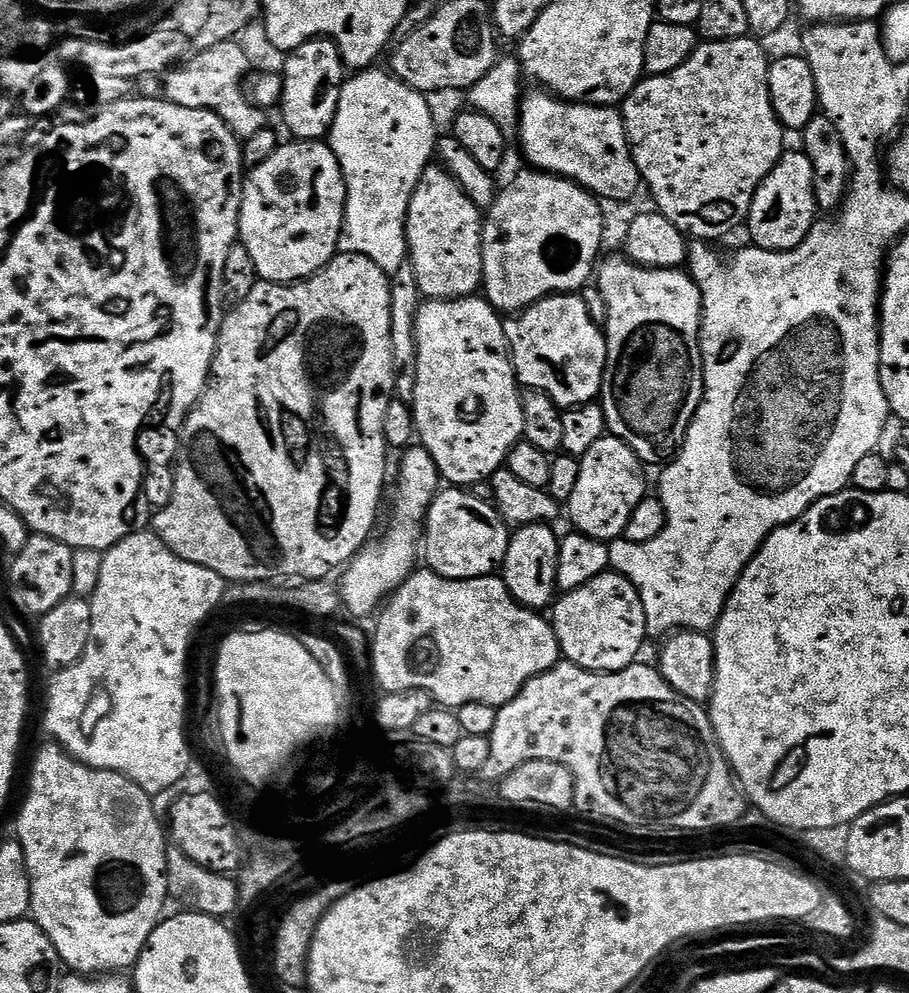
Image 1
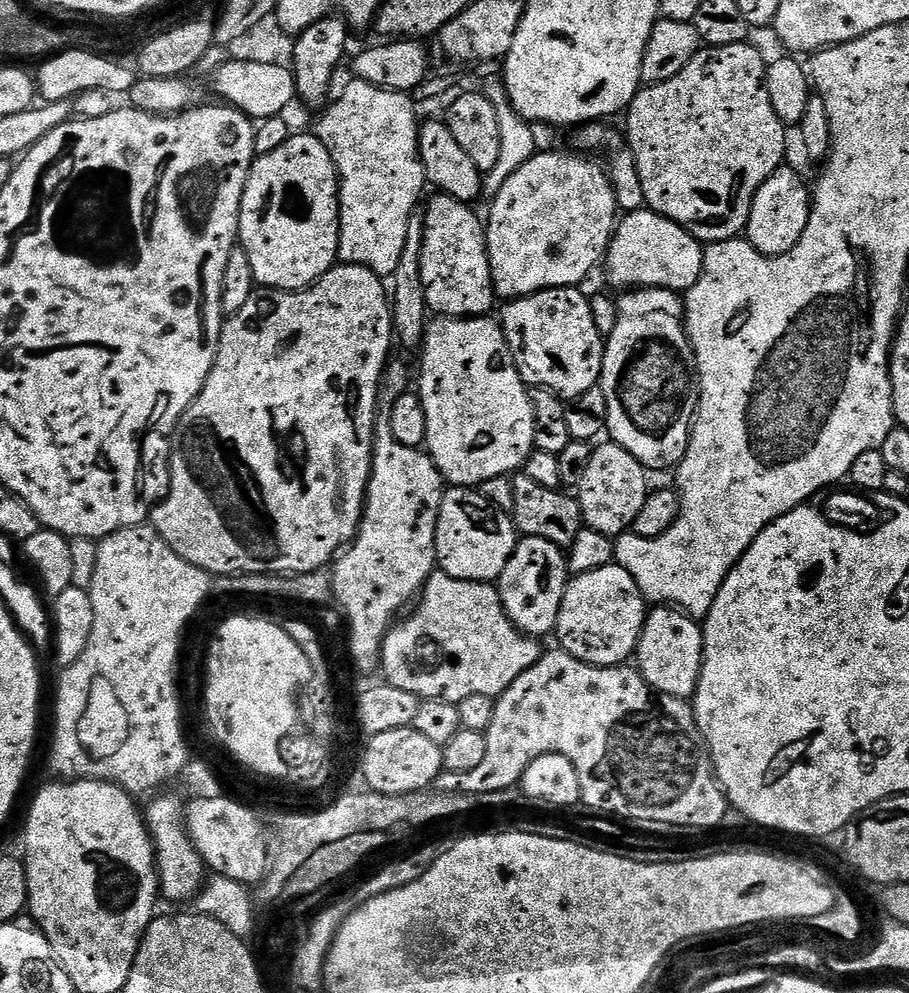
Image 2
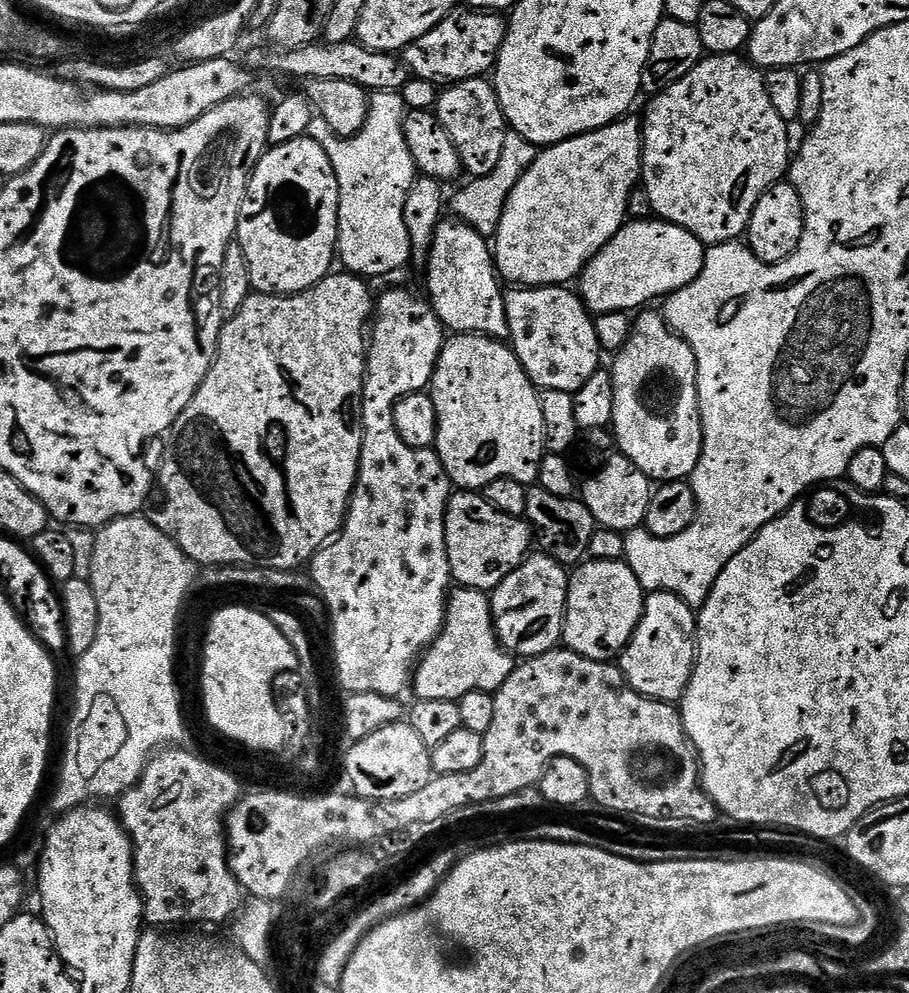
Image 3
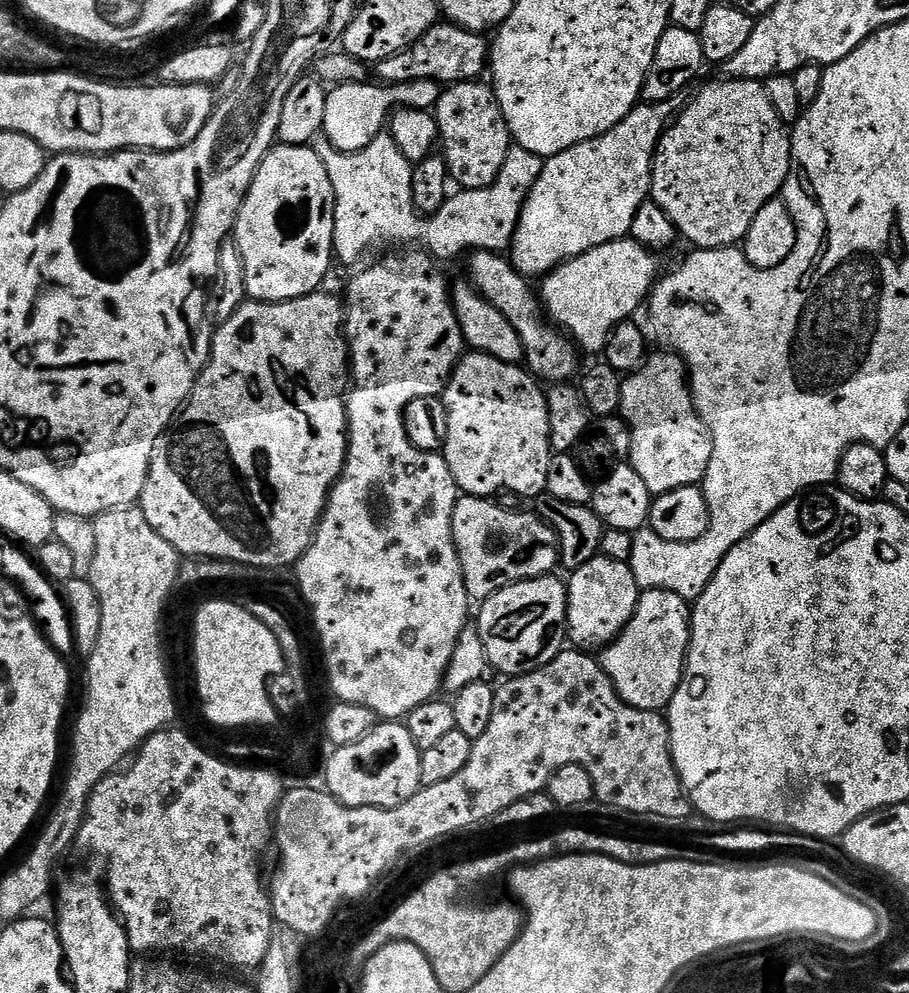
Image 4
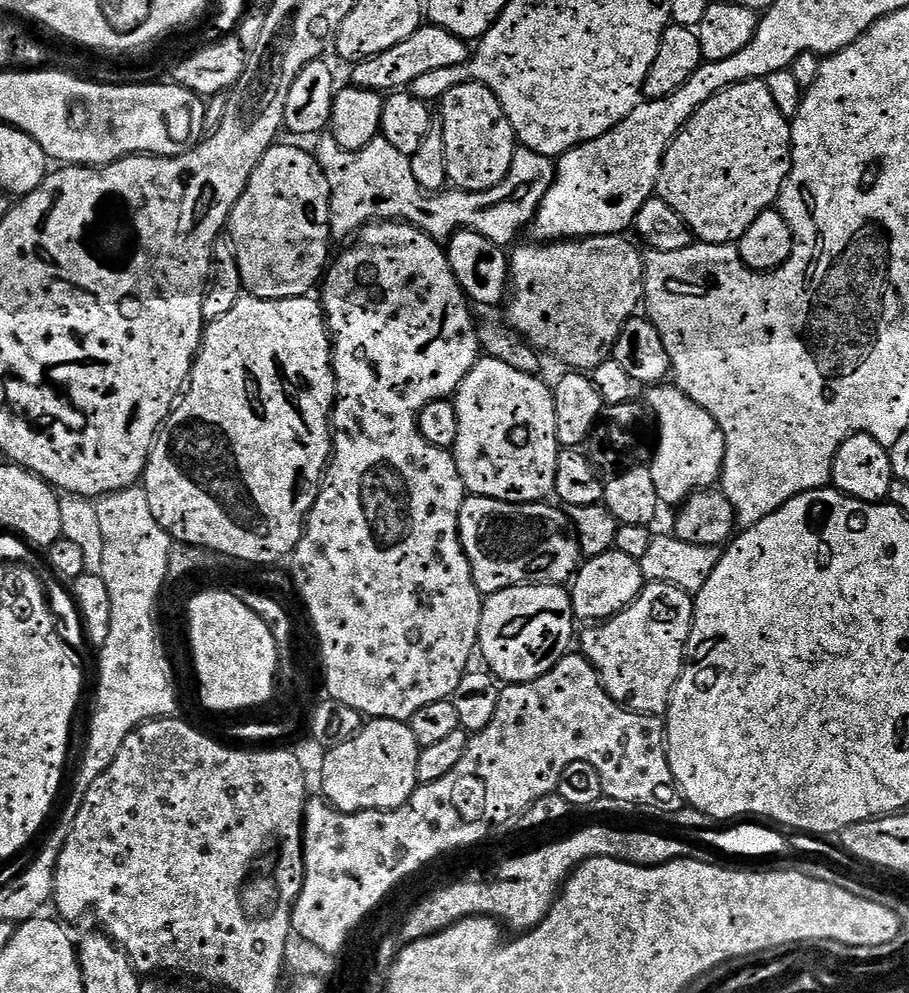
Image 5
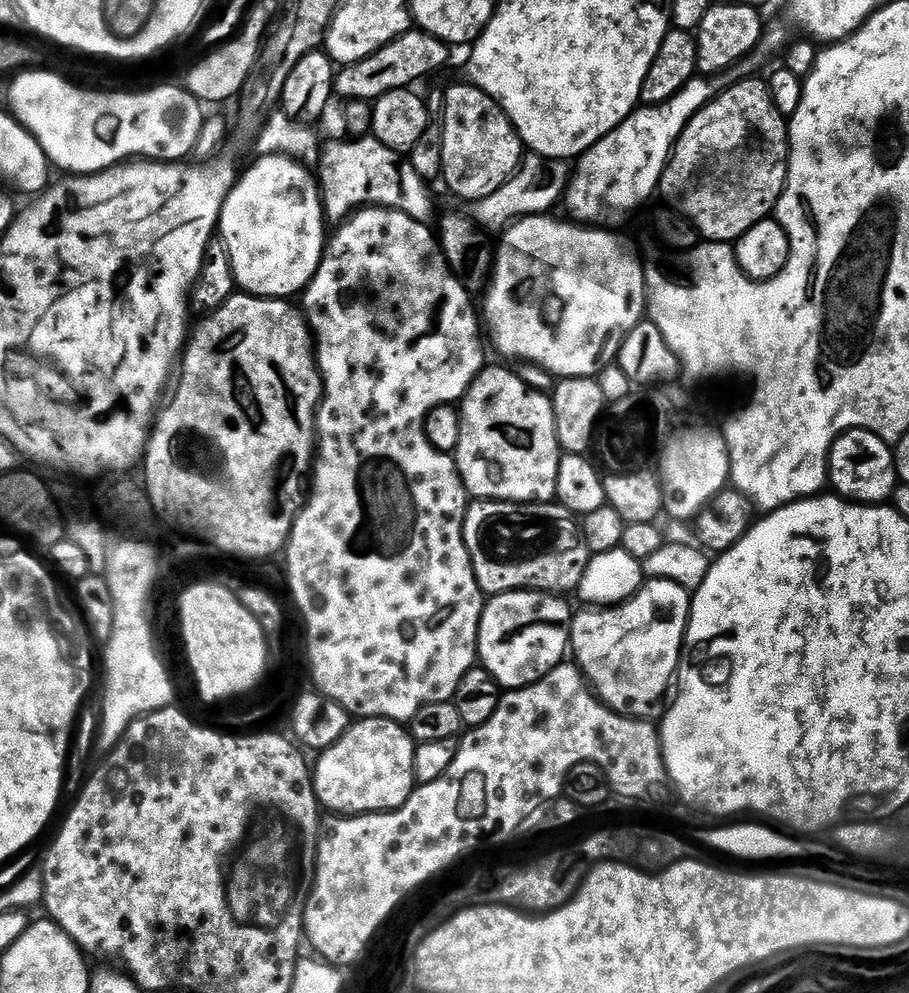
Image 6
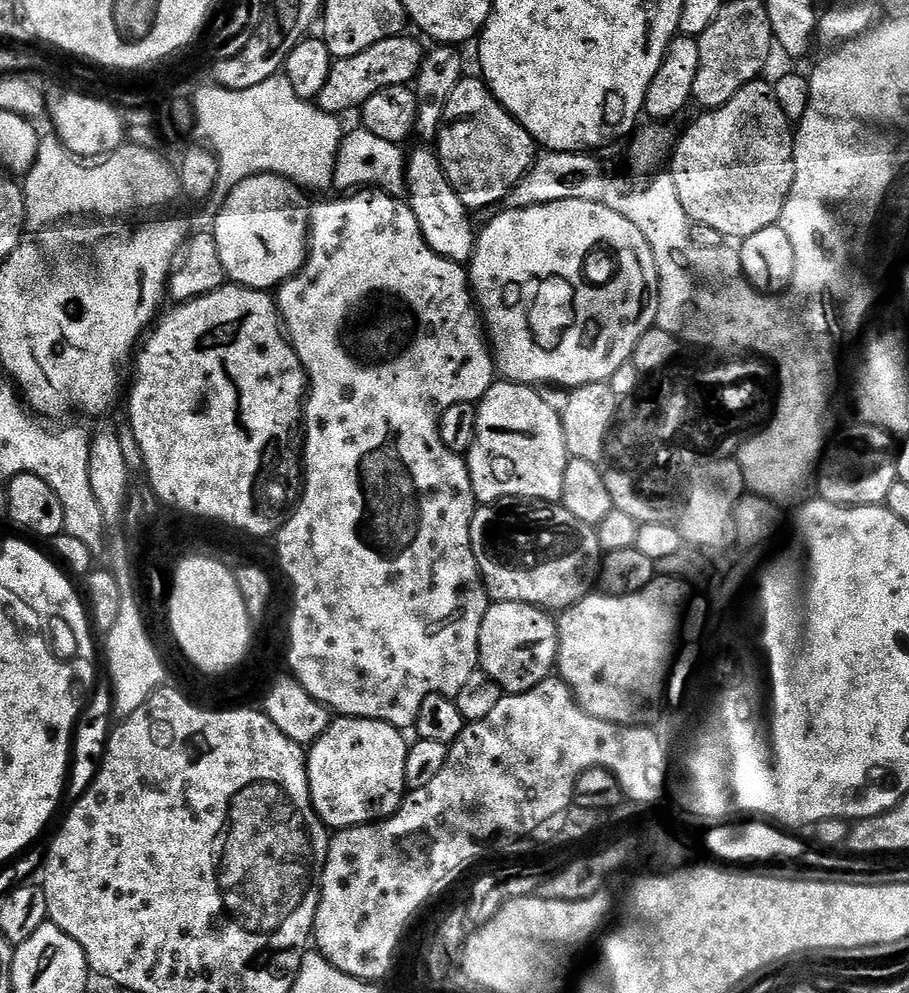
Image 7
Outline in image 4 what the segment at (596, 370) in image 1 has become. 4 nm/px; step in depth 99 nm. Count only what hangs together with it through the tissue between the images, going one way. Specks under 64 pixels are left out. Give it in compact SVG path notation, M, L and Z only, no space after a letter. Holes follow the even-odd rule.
M476 250L469 256L472 256L468 260L468 268L472 271L471 283L508 319L510 326L518 330L518 338L522 338L527 367L541 381L571 381L572 375L576 372L577 345L555 323L546 319L541 297L537 293L536 296L532 293L532 288L528 285L531 283L516 271L507 255Z

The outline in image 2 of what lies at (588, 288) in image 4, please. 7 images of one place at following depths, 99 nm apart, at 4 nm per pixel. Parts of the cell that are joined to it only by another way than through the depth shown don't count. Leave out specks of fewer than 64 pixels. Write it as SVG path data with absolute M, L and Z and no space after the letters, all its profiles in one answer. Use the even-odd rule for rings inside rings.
M651 210L629 212L619 217L616 231L608 243L608 280L619 290L665 288L687 293L702 274L705 245L670 218Z

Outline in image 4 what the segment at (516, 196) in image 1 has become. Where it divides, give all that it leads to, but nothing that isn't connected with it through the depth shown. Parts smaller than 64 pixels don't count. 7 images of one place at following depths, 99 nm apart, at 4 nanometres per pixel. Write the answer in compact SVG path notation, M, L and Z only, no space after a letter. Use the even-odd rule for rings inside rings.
M641 102L630 110L630 114L626 114L626 118L622 118L622 122L618 122L618 126L606 130L606 134L602 134L598 138L590 138L586 142L578 142L578 146L570 146L570 150L562 150L562 154L554 154L545 159L544 172L541 174L539 182L532 187L532 193L528 196L527 204L524 205L524 214L517 234L512 240L512 247L510 249L512 265L516 267L516 271L519 272L521 276L525 278L533 278L532 276L543 278L558 267L558 265L566 264L576 256L586 254L606 242L623 240L629 235L635 214L637 214L644 200L649 199L652 191L652 162L656 158L656 147L660 141L660 135L663 134L664 129L668 127L670 121L673 119L674 108L672 112L672 106L673 105L668 102L663 104Z

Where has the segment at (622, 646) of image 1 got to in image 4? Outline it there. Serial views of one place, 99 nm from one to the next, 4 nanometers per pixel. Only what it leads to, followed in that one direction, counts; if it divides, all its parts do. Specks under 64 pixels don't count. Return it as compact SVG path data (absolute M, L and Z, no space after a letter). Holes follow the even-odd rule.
M606 555L595 556L586 566L575 569L571 573L572 581L567 581L568 590L568 631L567 639L572 640L577 649L580 650L603 650L617 640L620 631L632 620L632 615L636 612L636 607L642 595L639 582L634 578L631 563L623 560L611 560Z

